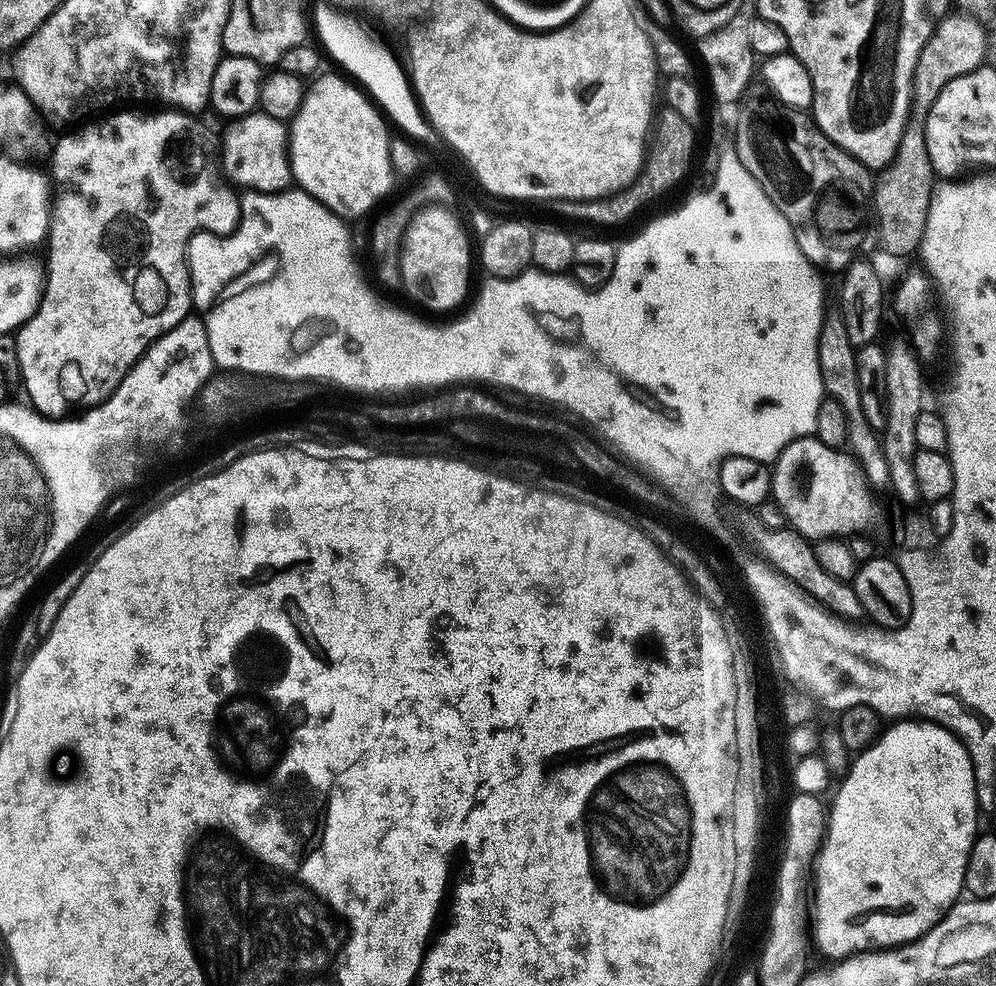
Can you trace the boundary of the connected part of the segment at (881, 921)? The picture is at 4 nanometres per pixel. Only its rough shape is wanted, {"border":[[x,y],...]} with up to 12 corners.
{"border":[[887,725],[814,865],[828,958],[918,940],[965,891],[964,743]]}

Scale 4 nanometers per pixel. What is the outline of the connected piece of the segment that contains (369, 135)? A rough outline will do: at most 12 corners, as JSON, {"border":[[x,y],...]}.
{"border":[[317,75],[290,121],[303,191],[364,218],[394,181],[389,125],[351,79]]}

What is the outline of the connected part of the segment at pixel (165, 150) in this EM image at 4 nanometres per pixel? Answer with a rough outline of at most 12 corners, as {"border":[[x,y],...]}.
{"border":[[115,112],[50,152],[39,415],[101,404],[235,232],[195,115]]}

